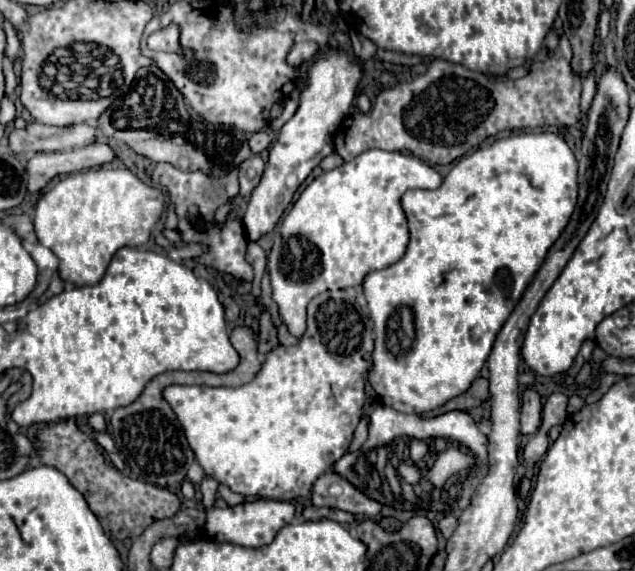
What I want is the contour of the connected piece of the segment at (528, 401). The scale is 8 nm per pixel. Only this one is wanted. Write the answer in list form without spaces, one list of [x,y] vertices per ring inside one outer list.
[[[527,389],[523,393],[523,405],[521,405],[521,433],[531,435],[541,425],[541,399],[533,389]]]

